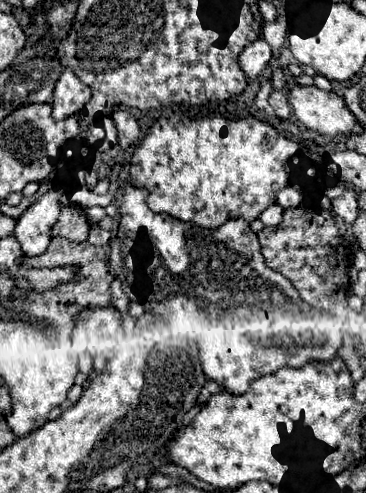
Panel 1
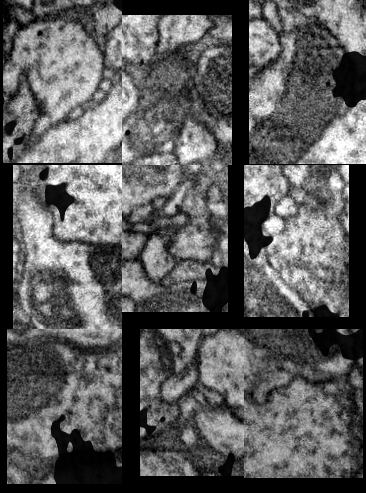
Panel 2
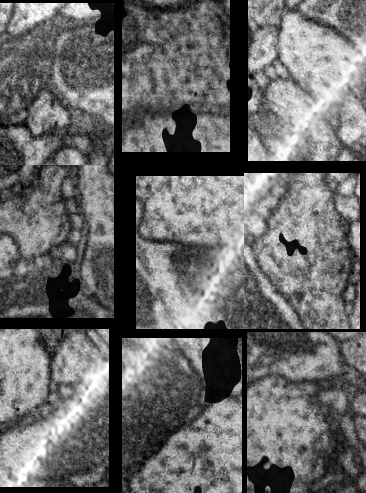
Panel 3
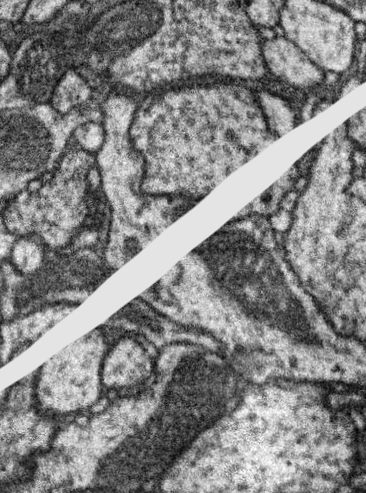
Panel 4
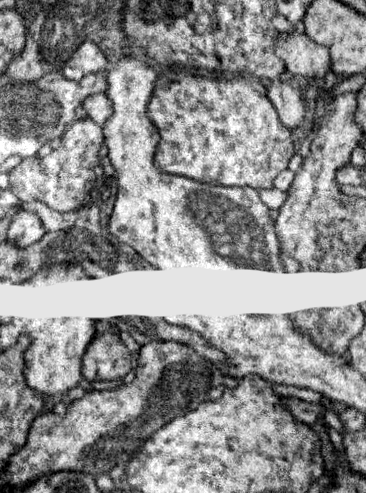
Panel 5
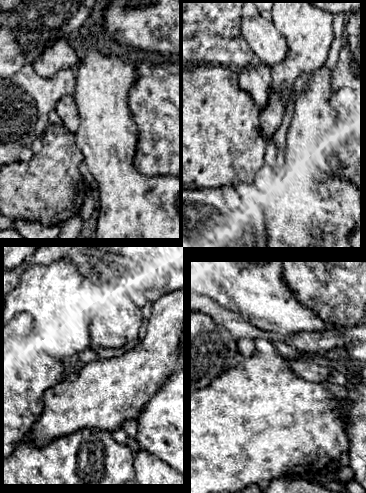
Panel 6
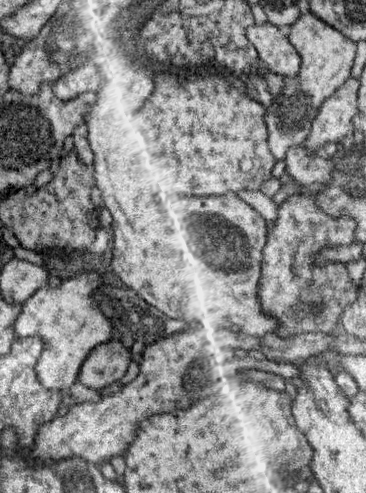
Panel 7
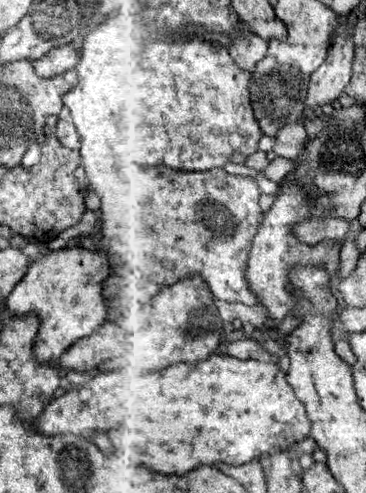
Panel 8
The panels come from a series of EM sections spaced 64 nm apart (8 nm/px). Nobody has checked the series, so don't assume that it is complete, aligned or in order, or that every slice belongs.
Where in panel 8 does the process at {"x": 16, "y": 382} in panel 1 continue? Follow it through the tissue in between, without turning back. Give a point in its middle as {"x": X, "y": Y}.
{"x": 64, "y": 291}

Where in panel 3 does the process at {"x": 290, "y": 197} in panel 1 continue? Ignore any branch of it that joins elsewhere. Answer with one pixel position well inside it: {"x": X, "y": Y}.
{"x": 271, "y": 203}

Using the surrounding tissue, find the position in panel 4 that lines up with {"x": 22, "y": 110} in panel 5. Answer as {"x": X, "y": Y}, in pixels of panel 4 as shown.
{"x": 12, "y": 140}

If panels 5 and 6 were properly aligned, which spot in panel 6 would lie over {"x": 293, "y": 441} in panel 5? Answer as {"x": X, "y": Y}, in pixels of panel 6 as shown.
{"x": 321, "y": 406}

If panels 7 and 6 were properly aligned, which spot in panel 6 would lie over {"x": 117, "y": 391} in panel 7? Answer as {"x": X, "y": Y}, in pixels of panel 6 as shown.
{"x": 127, "y": 352}

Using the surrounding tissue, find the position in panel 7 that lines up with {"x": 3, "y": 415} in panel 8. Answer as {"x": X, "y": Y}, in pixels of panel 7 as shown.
{"x": 9, "y": 430}

